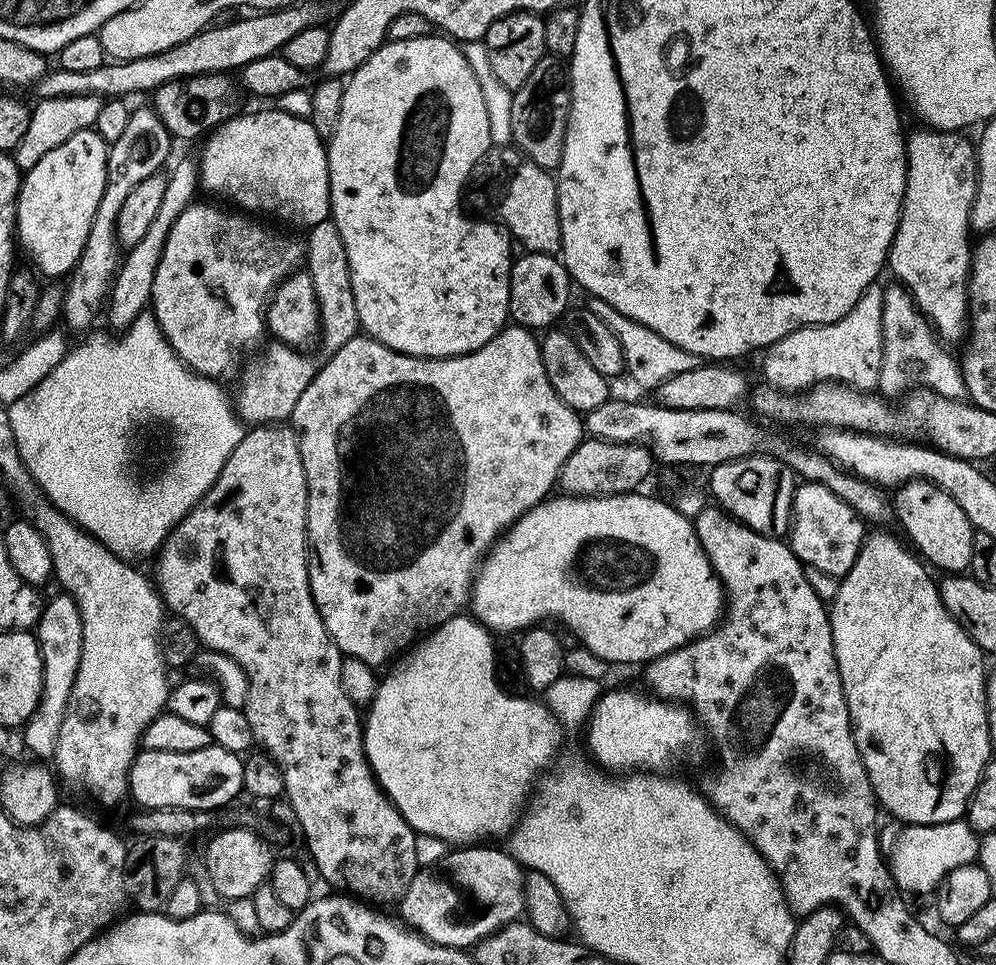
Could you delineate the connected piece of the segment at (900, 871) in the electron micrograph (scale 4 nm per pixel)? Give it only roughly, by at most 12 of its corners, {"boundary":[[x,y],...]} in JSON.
{"boundary":[[967,819],[907,825],[890,852],[903,893],[931,895],[975,863]]}

